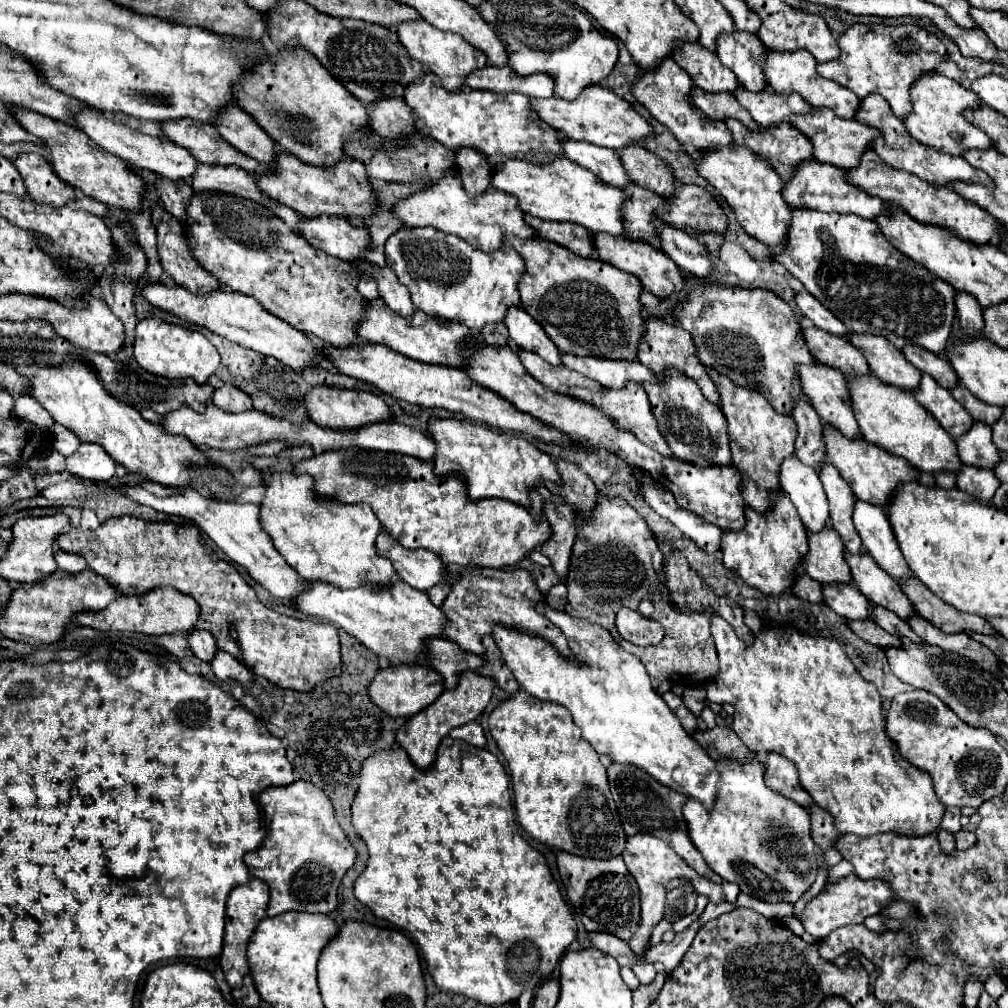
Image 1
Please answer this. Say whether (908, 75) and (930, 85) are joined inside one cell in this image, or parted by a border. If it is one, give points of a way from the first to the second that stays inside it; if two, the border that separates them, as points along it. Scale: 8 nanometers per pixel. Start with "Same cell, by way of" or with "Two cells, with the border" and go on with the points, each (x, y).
Two cells, with the border (903, 121), (912, 112), (911, 86), (922, 79), (922, 77), (934, 74), (937, 71)

